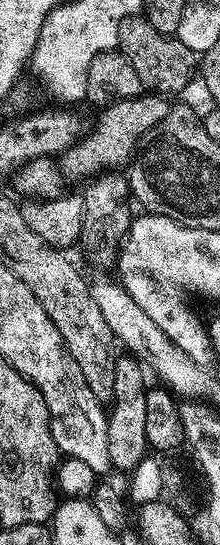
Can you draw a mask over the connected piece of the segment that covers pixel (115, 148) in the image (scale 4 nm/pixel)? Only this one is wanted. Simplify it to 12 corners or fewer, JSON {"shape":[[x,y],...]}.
{"shape":[[141,93],[109,103],[58,162],[88,180],[129,163],[169,101]]}

